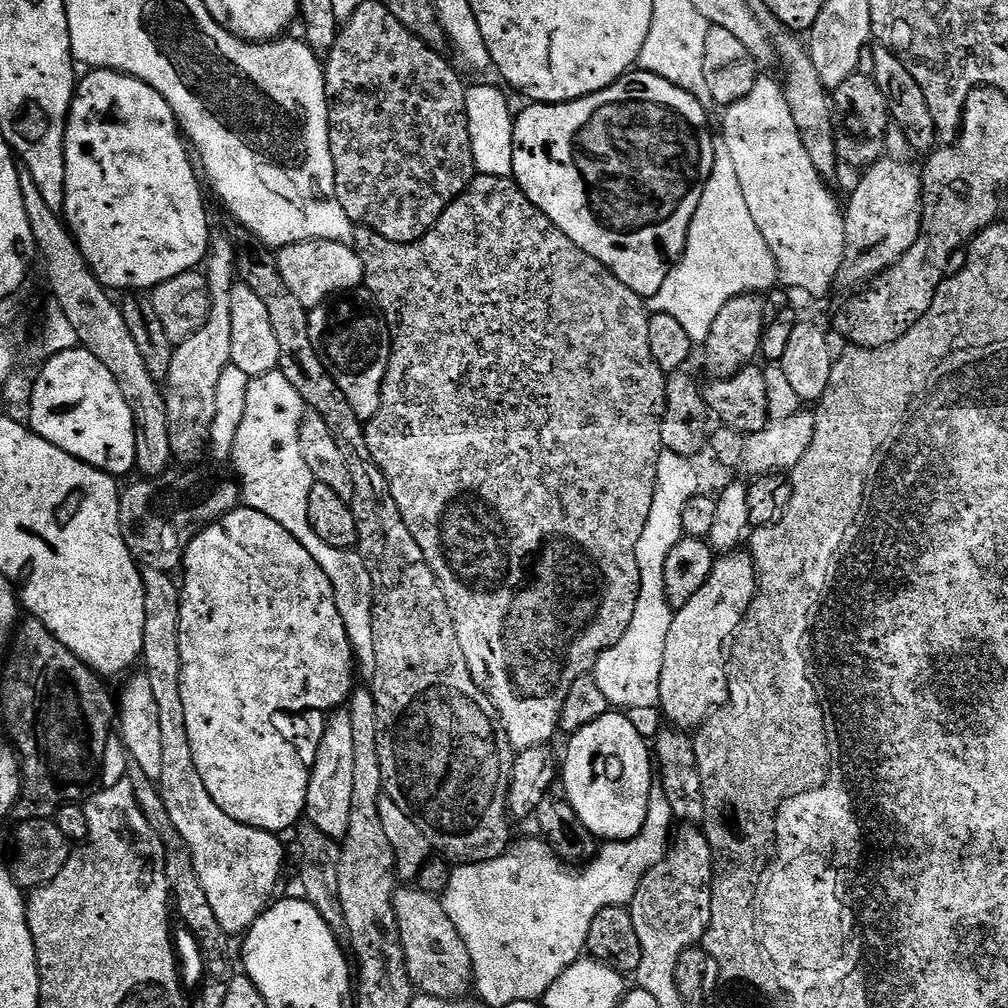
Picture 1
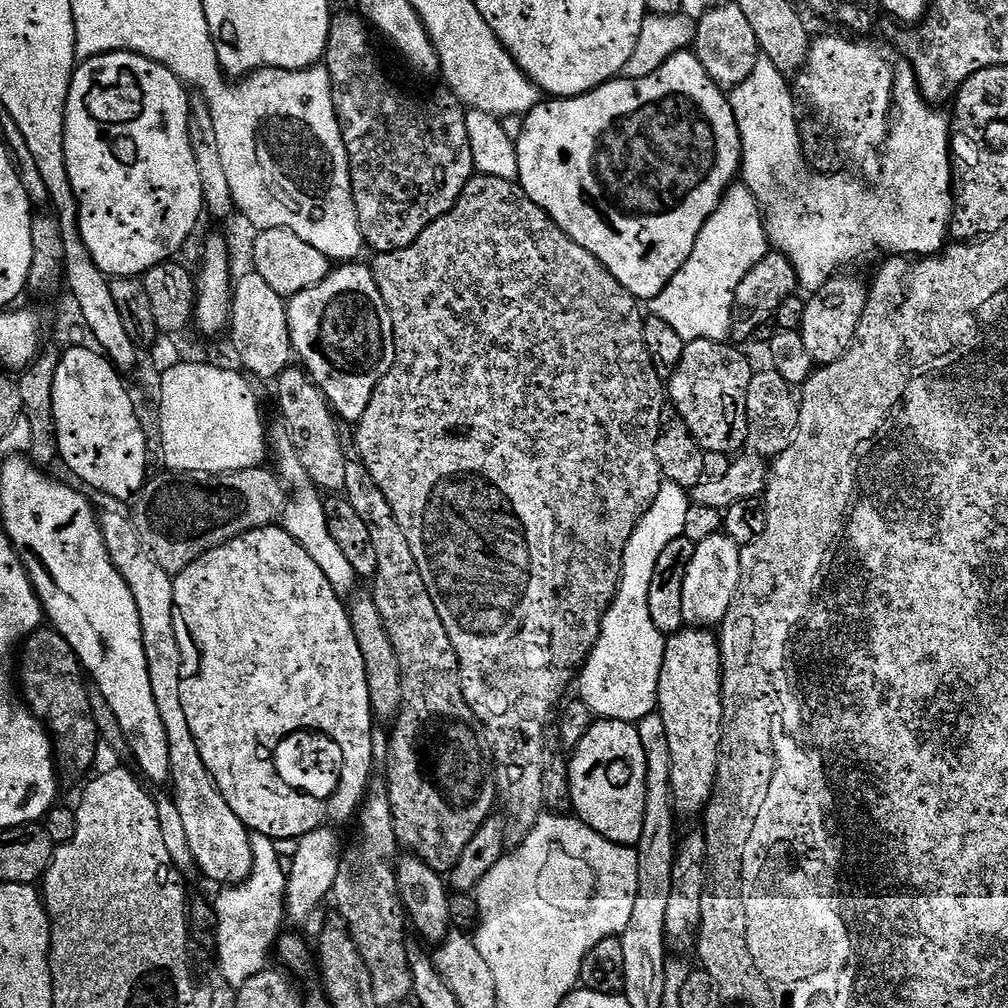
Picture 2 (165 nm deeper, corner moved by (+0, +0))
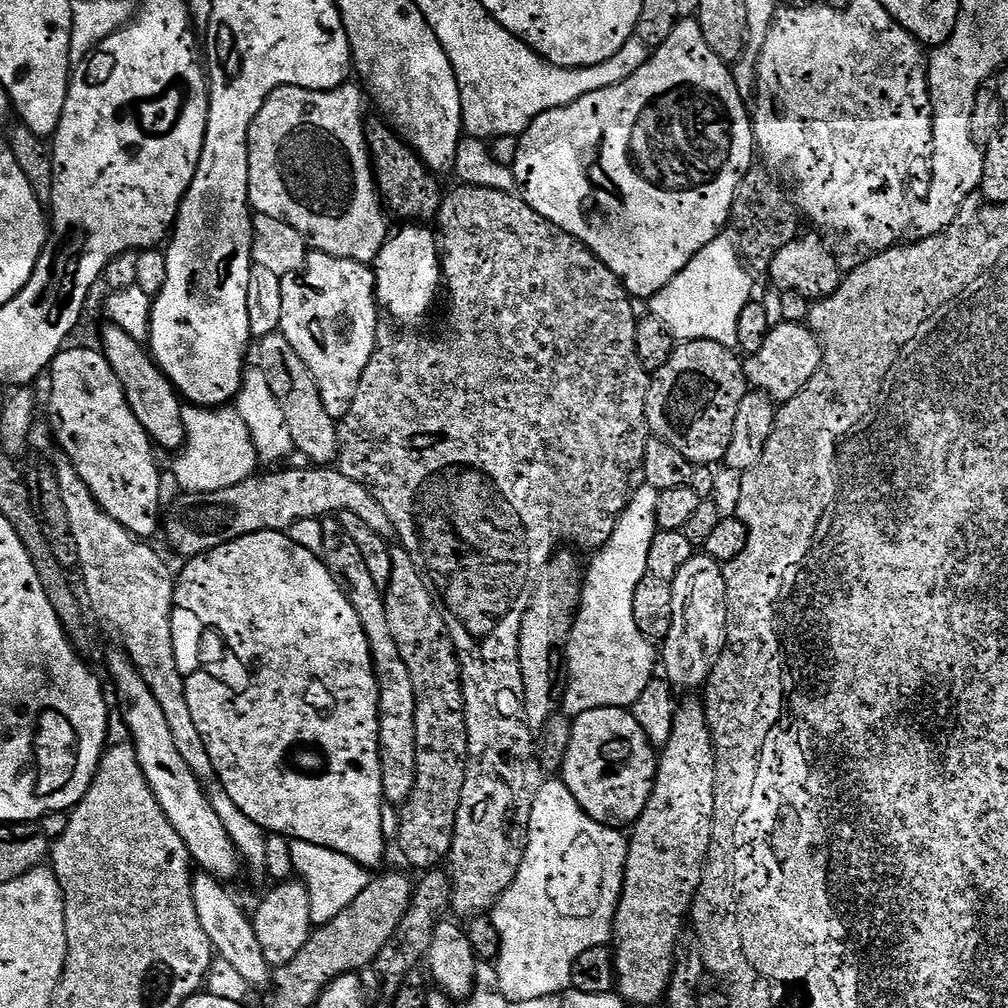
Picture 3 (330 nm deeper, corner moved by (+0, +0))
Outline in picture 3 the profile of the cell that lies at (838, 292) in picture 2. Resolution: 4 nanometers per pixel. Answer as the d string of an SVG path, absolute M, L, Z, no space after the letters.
M782 323L768 331L762 350L751 353L743 361L744 375L753 389L765 392L773 401L787 402L804 389L814 374L818 374L823 357L823 347L807 323Z

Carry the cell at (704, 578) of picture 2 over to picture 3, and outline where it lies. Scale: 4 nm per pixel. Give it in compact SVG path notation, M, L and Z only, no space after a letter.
M693 554L674 578L670 634L662 642L662 672L673 689L703 689L727 637L728 587L723 567L714 558Z

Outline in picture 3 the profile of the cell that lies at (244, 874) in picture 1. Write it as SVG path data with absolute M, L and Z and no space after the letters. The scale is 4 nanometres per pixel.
M60 454L55 457L56 462L56 477L59 480L59 485L62 486L62 498L66 501L66 511L70 517L70 530L74 534L74 542L78 542L78 558L80 559L79 567L84 568L84 588L86 600L89 605L92 604L96 608L104 608L104 620L108 624L113 624L120 631L120 636L124 639L122 644L123 651L127 652L132 658L132 664L142 674L142 678L146 682L146 686L150 686L150 690L154 694L154 698L158 698L158 704L162 706L162 710L166 714L166 720L170 722L170 730L174 730L174 742L178 745L178 754L182 754L182 758L186 758L186 762L190 766L190 770L194 770L194 774L201 782L211 781L215 777L216 771L210 762L210 754L206 750L206 742L202 742L202 734L198 734L198 726L194 726L194 718L190 718L190 706L186 702L186 690L184 689L184 679L178 670L178 662L174 658L174 638L172 637L172 599L174 598L174 572L168 569L168 564L151 548L151 543L145 542L143 539L137 538L132 533L121 526L114 518L110 518L110 514L106 514L102 510L102 506L94 498L94 494L90 490L90 486L86 486L86 482L82 482L82 478L78 474L78 470L70 463L67 456Z

